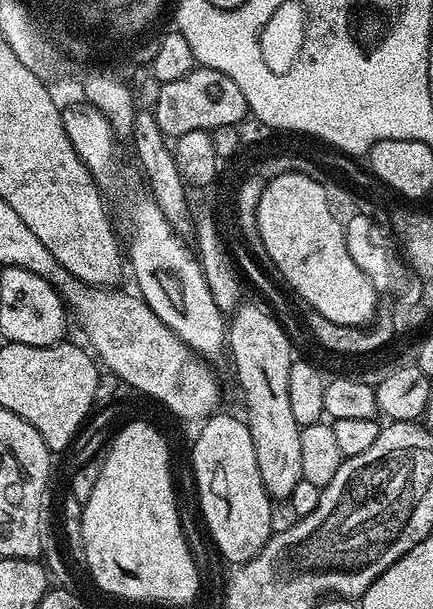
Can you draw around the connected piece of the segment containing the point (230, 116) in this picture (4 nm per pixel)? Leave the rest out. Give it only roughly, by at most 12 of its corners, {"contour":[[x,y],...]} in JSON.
{"contour":[[197,65],[151,103],[173,141],[240,124],[249,106],[219,69]]}

